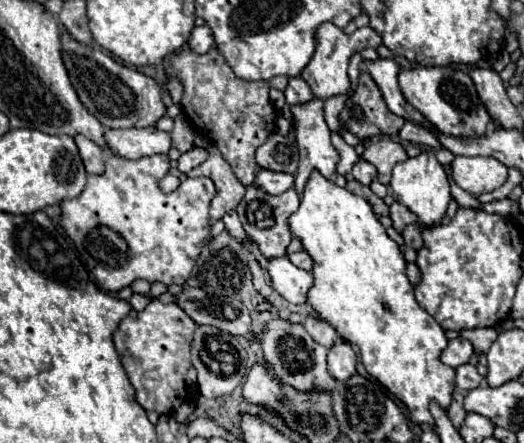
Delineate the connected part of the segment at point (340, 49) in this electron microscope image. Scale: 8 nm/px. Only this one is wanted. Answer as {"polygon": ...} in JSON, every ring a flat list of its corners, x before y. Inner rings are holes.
{"polygon":[[325,22,319,26,317,30,317,48,315,54,311,58,311,62,303,68,301,78,309,84,309,88,313,90,313,94,321,100,327,100,331,96,339,96,339,94,347,94,349,92,349,76,347,76,347,66,353,54,361,52,363,48,379,48,381,46,381,36,367,28,359,28,353,34,345,34,341,28,337,28,331,22]]}

